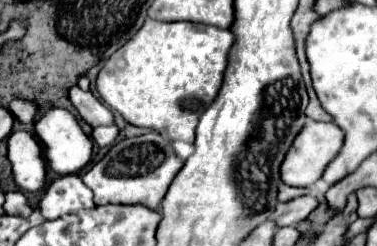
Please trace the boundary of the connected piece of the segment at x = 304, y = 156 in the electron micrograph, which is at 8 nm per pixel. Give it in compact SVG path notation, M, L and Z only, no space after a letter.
M307 121L285 153L285 159L281 163L281 181L293 187L311 187L321 177L321 171L325 169L329 159L333 159L333 155L337 155L337 151L341 149L341 139L341 129L335 123Z

